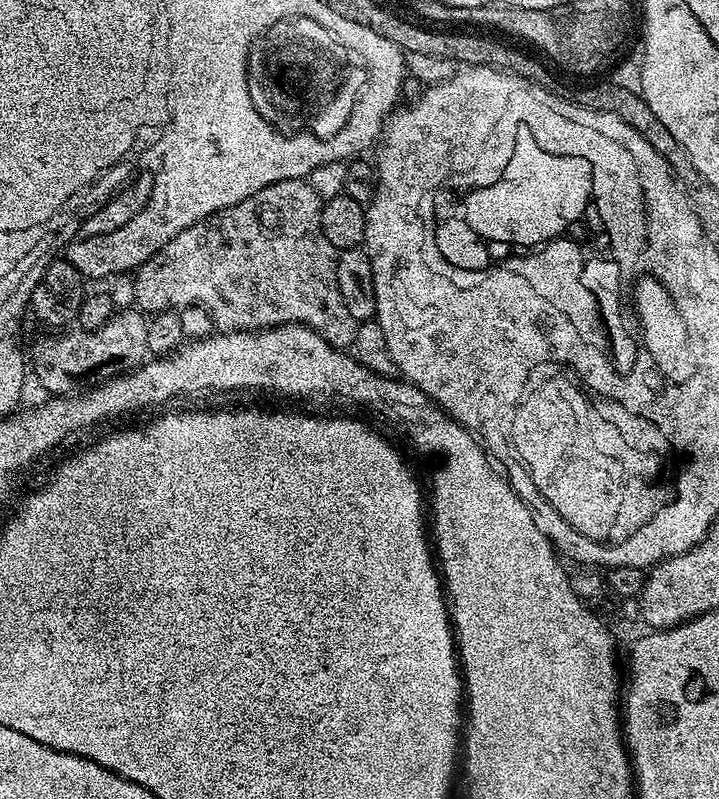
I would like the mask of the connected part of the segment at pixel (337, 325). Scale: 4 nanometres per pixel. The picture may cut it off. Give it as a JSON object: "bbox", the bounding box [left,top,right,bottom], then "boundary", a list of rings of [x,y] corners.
{"bbox":[134,179,357,349],"boundary":[[[307,179],[303,180],[283,180],[274,182],[274,186],[266,186],[266,190],[258,190],[258,194],[250,194],[242,202],[230,206],[226,210],[218,210],[210,214],[206,219],[194,222],[182,230],[181,233],[174,235],[170,242],[166,242],[160,250],[154,254],[150,262],[146,262],[143,272],[140,272],[139,284],[134,294],[134,304],[137,309],[143,310],[148,314],[155,314],[172,309],[185,310],[192,308],[197,304],[200,308],[205,308],[212,315],[212,320],[217,324],[221,333],[230,332],[254,332],[261,328],[276,328],[280,324],[304,324],[312,328],[326,342],[330,342],[335,348],[351,349],[356,342],[356,325],[357,321],[346,310],[346,302],[338,290],[338,266],[336,257],[338,249],[332,245],[330,238],[322,234],[322,210],[324,201],[320,199],[319,194],[314,190],[314,186],[309,184]]]}

